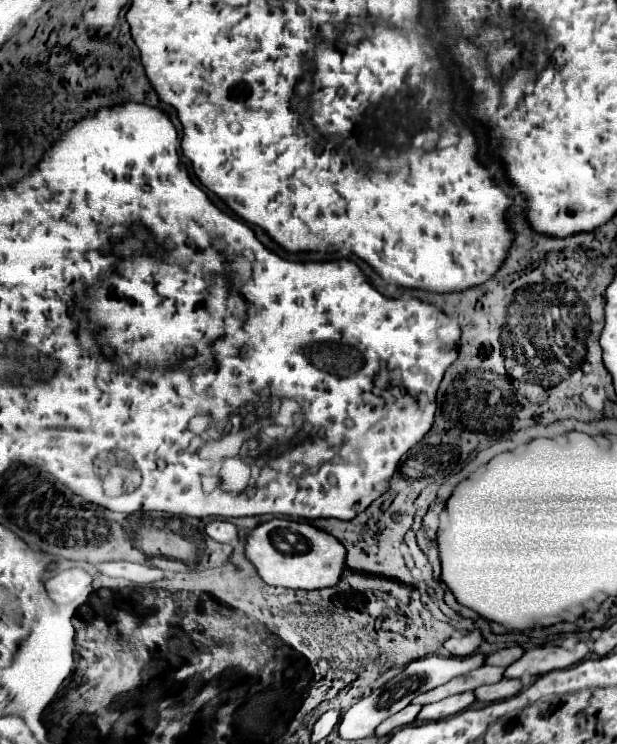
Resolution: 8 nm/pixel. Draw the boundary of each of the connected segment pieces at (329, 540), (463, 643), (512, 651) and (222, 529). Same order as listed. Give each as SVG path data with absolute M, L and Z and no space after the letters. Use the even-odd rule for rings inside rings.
M274 518L256 526L248 536L246 556L268 586L300 590L320 590L334 586L340 582L340 574L344 572L346 562L346 550L334 536L314 528L308 522L286 518Z
M476 628L464 636L454 636L454 638L448 638L444 642L444 650L452 656L458 656L458 658L464 658L464 656L470 656L472 652L478 650L482 642L482 632Z
M512 646L512 648L504 648L504 650L498 650L496 654L490 654L488 658L492 658L492 660L488 660L486 658L486 664L492 664L492 666L510 666L512 662L516 662L516 658L520 658L524 654L524 650L520 648L520 646Z
M222 520L210 522L206 526L206 532L210 538L214 538L216 542L222 542L222 544L236 544L238 542L238 528L230 522L222 522Z

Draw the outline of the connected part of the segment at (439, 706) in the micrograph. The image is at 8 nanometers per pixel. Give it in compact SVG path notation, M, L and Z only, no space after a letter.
M474 692L456 694L456 696L450 696L450 698L444 698L440 702L424 706L422 712L418 714L418 718L420 720L440 720L440 718L446 718L446 716L454 716L454 714L470 708L474 704L474 700L476 700Z

